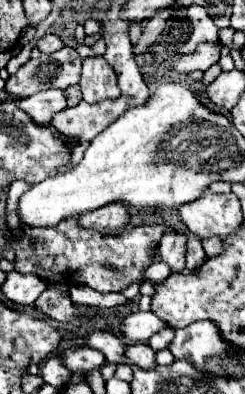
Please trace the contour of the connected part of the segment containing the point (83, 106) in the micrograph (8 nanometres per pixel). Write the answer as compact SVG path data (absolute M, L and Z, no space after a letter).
M120 94L114 100L102 100L94 104L82 100L80 104L58 112L52 118L52 126L66 136L76 136L80 142L90 142L120 114L124 114L130 102L132 96L124 96L124 94Z

